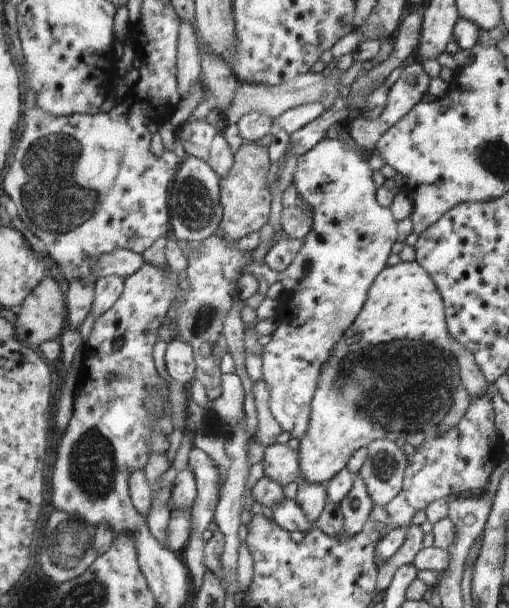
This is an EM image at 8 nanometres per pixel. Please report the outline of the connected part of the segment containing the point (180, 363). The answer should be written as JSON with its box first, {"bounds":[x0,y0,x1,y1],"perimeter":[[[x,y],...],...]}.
{"bounds":[165,337,195,386],"perimeter":[[[174,337],[168,341],[165,353],[165,364],[168,374],[182,386],[195,378],[195,350],[182,340]]]}

